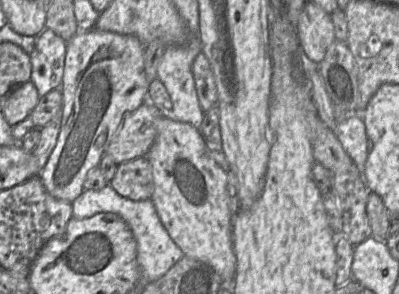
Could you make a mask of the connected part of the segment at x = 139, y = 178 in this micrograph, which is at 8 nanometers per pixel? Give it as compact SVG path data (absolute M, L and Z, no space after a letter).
M143 156L119 164L110 186L120 196L133 201L151 199L154 183L151 164L147 157Z

